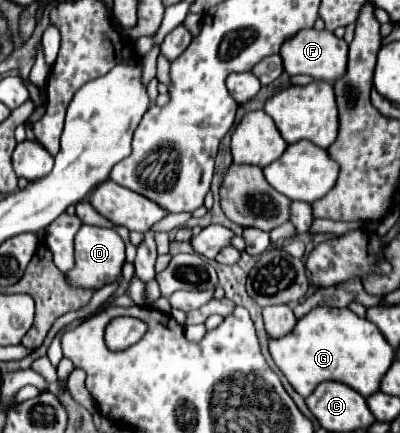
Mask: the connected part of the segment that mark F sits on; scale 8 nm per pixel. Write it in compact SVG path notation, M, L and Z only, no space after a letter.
M315 28L301 30L299 34L295 34L295 38L289 38L287 42L283 42L279 54L283 58L283 66L289 76L309 74L315 80L333 82L341 78L347 70L347 42L343 38L337 38L329 30L315 30Z

